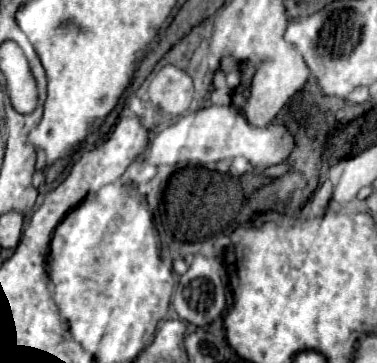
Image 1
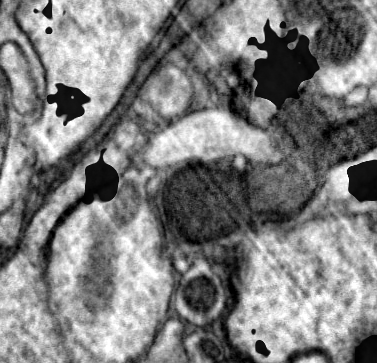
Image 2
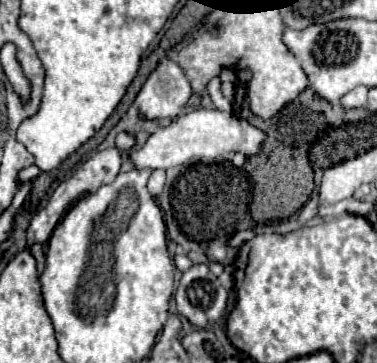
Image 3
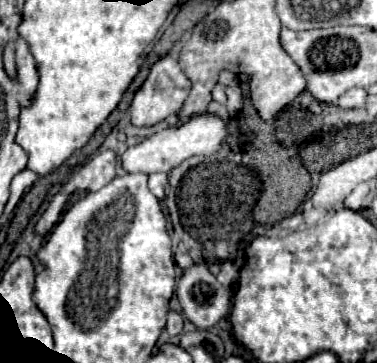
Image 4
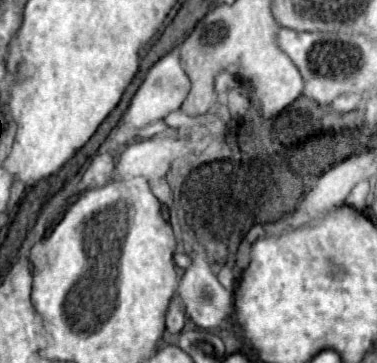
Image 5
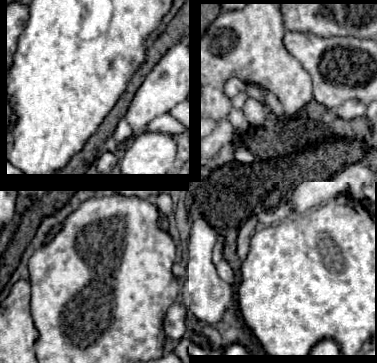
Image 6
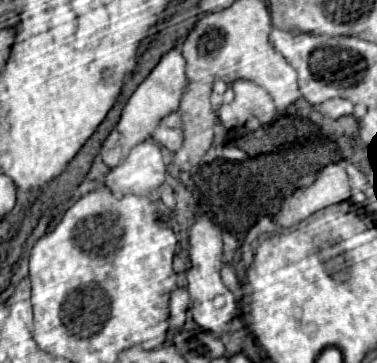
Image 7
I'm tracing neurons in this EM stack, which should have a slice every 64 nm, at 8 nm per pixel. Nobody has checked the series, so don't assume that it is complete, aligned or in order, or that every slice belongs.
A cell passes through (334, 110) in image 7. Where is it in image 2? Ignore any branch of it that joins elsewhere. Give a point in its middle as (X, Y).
(359, 96)

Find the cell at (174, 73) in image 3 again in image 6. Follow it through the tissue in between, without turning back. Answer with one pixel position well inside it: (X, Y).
(170, 83)

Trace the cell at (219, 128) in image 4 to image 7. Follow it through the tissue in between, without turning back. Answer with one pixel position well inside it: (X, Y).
(144, 171)

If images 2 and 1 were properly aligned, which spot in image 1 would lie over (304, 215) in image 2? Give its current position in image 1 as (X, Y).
(304, 215)

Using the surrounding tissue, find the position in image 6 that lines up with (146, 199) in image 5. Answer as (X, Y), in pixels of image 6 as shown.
(146, 208)

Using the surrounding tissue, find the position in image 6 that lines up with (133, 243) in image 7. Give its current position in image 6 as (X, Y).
(133, 252)

